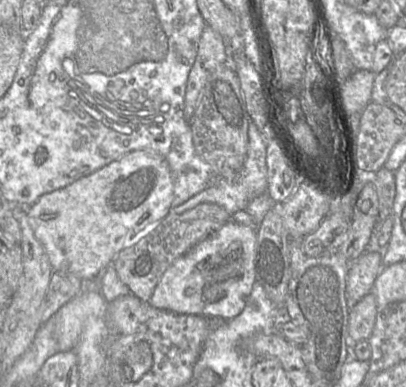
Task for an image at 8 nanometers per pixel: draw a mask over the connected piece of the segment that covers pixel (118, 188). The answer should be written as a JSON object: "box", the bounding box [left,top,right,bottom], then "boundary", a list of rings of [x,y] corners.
{"box":[27,150,173,281],"boundary":[[[137,150],[123,155],[118,160],[112,161],[93,173],[81,177],[63,188],[41,195],[34,204],[27,207],[27,214],[35,236],[43,245],[53,271],[69,272],[79,277],[82,281],[88,281],[93,280],[101,271],[104,271],[109,265],[111,265],[115,256],[123,248],[135,242],[156,224],[162,221],[169,213],[172,200],[173,179],[167,162],[150,151]]]}

